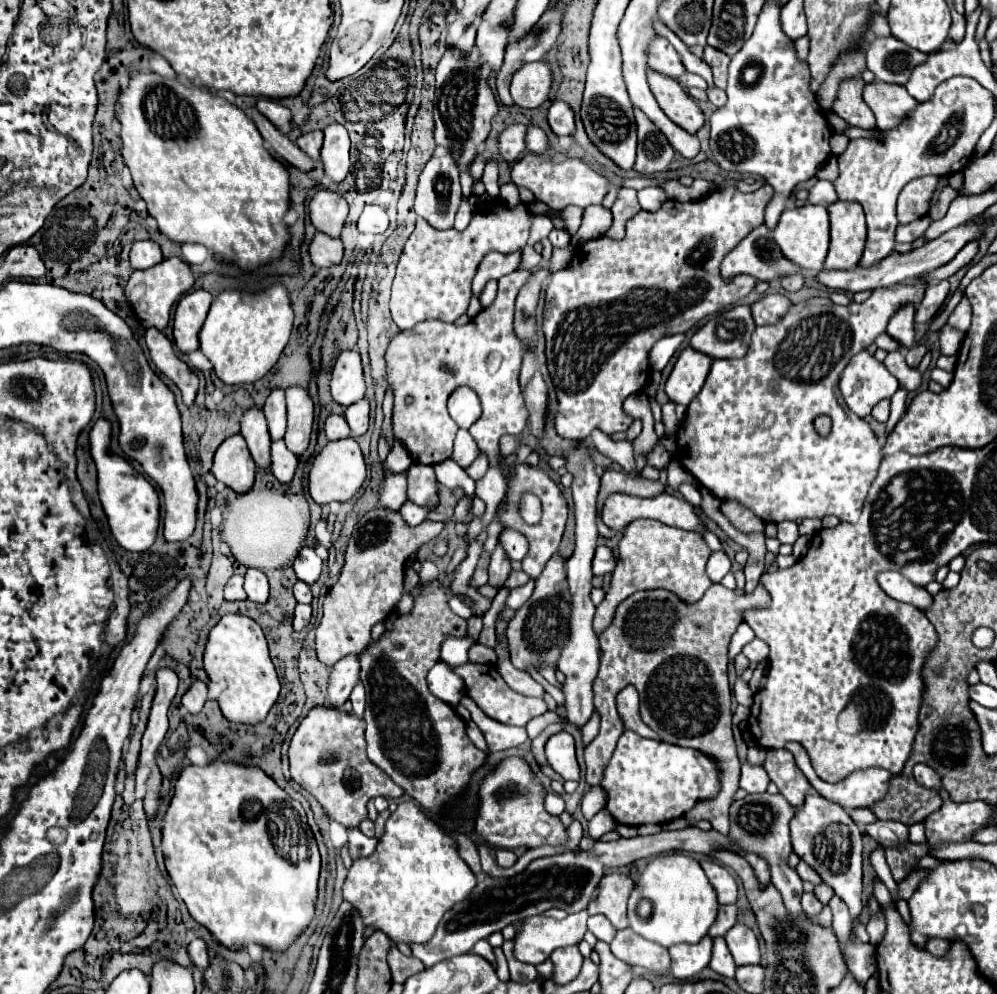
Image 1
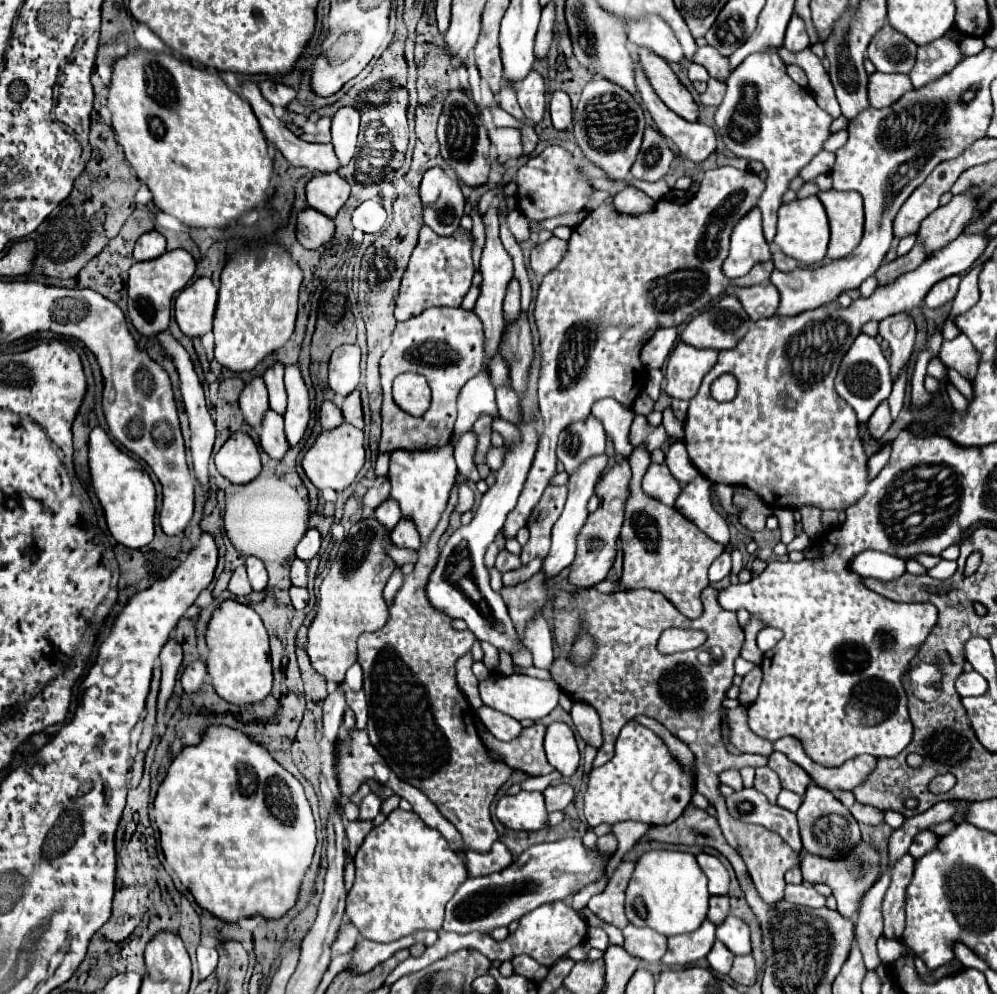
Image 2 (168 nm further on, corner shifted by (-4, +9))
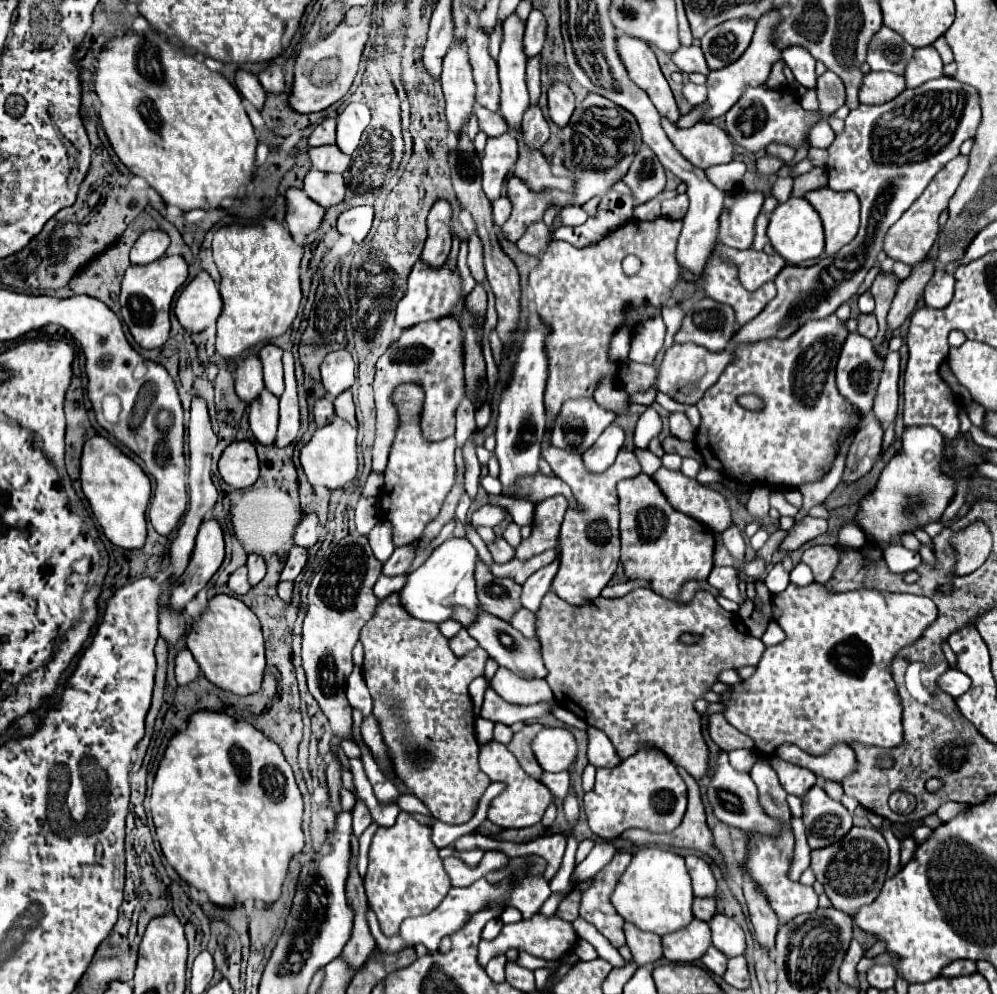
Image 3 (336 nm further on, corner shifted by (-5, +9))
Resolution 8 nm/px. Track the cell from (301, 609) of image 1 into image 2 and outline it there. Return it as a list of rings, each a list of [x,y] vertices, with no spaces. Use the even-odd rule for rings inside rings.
[[[290,587],[288,589],[288,593],[290,593],[290,601],[292,601],[292,605],[294,605],[294,609],[298,609],[298,611],[302,611],[304,607],[306,607],[306,601],[308,601],[308,591],[304,589],[304,587]]]

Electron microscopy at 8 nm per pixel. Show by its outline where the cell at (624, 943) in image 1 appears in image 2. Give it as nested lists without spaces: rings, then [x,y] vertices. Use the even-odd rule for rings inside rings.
[[[626,925],[624,933],[624,949],[632,953],[634,957],[640,957],[642,961],[660,961],[666,953],[666,937],[648,929],[648,927],[636,927]]]

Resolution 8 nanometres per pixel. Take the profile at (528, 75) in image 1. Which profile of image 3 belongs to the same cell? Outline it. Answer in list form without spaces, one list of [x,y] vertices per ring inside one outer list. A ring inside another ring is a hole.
[[[529,105],[521,125],[525,129],[525,141],[529,147],[541,149],[541,145],[549,139],[549,123],[545,121],[539,105]]]

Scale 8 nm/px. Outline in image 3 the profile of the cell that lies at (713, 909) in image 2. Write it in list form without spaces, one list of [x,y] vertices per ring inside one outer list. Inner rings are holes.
[[[713,897],[709,899],[695,899],[693,901],[693,915],[701,921],[711,921],[717,913],[717,901]]]

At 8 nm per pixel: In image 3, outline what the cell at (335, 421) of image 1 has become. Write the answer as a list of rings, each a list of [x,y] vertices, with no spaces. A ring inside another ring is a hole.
[[[325,397],[315,401],[313,413],[315,413],[315,423],[317,423],[317,427],[325,427],[325,425],[329,425],[329,423],[335,419],[333,403],[331,403],[329,399],[325,399]]]

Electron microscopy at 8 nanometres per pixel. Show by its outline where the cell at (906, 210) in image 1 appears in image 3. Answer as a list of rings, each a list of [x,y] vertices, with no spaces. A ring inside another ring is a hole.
[[[957,155],[953,161],[949,161],[949,165],[945,165],[945,169],[941,169],[941,173],[937,173],[937,177],[933,177],[933,181],[921,193],[921,197],[887,231],[887,235],[885,235],[885,253],[891,259],[903,261],[907,265],[915,265],[917,261],[927,257],[927,253],[931,251],[931,247],[933,247],[933,243],[939,235],[939,223],[937,223],[939,213],[947,207],[949,199],[957,191],[957,185],[961,183],[961,177],[965,175],[965,169],[969,169],[969,155]]]

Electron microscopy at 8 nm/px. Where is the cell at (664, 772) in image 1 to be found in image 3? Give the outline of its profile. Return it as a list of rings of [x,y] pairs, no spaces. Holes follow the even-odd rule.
[[[645,743],[637,749],[637,753],[623,759],[617,767],[597,769],[595,785],[589,793],[585,793],[583,807],[591,831],[605,841],[617,839],[631,827],[647,829],[651,833],[669,833],[685,815],[687,789],[669,757]]]

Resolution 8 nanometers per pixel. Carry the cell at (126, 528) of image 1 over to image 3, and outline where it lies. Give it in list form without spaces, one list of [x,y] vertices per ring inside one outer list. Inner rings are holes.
[[[107,437],[87,439],[81,455],[81,487],[91,503],[93,515],[103,527],[105,537],[123,549],[141,549],[147,537],[147,507],[151,499],[151,481],[143,469],[117,449]]]

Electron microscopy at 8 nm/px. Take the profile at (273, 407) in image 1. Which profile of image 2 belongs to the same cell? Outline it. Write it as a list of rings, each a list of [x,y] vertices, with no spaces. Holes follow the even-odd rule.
[[[276,361],[264,371],[264,381],[268,387],[270,395],[270,409],[276,413],[284,415],[284,405],[286,405],[286,389],[284,389],[284,365]]]

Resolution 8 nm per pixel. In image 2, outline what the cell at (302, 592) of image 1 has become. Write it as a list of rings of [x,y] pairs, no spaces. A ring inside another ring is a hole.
[[[294,559],[290,567],[290,581],[296,587],[306,587],[306,563],[300,559]]]

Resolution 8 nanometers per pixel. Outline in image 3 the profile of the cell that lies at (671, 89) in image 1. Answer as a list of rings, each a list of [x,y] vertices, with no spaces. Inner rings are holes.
[[[619,33],[617,51],[629,71],[629,77],[635,81],[635,85],[639,85],[643,91],[647,91],[647,95],[651,97],[657,111],[661,115],[667,115],[673,123],[679,121],[681,113],[679,113],[677,101],[671,93],[667,79],[661,73],[661,67],[657,63],[655,53],[651,51],[651,47],[641,39]]]

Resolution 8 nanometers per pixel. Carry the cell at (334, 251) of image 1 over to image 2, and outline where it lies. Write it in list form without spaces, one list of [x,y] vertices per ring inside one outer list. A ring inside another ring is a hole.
[[[306,207],[296,217],[296,239],[306,249],[318,249],[334,237],[334,221],[320,211]]]

